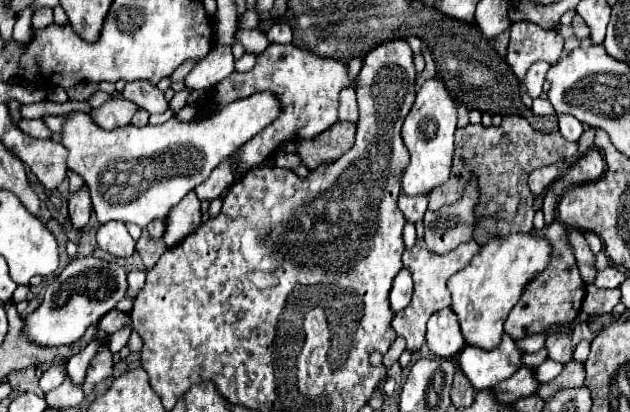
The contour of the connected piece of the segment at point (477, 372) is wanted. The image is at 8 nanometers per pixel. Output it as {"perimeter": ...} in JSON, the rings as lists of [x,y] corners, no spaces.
{"perimeter":[[[503,334],[501,344],[491,352],[465,346],[459,354],[459,368],[465,372],[477,392],[491,390],[505,378],[511,378],[523,366],[523,354],[525,352],[517,346],[517,342]]]}

